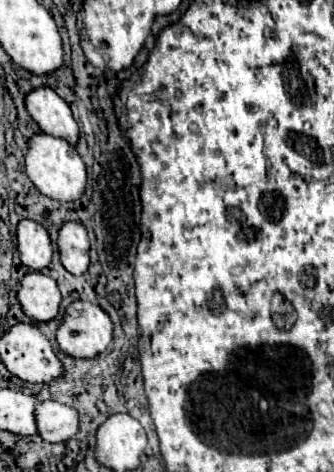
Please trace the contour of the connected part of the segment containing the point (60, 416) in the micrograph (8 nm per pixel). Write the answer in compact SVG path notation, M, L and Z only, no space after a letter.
M55 400L37 404L35 410L39 436L47 442L67 442L79 432L79 414L75 408Z

